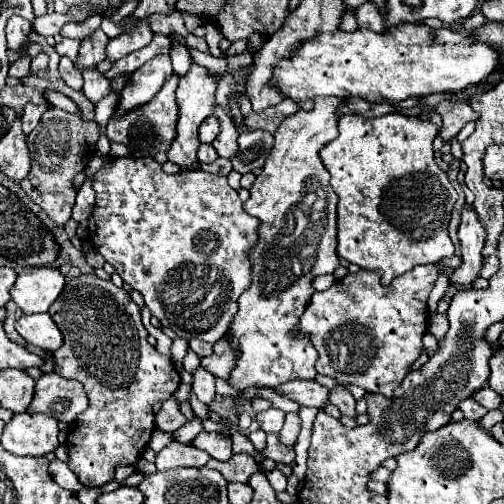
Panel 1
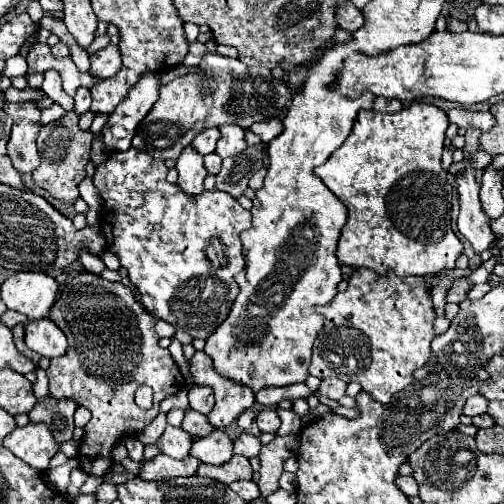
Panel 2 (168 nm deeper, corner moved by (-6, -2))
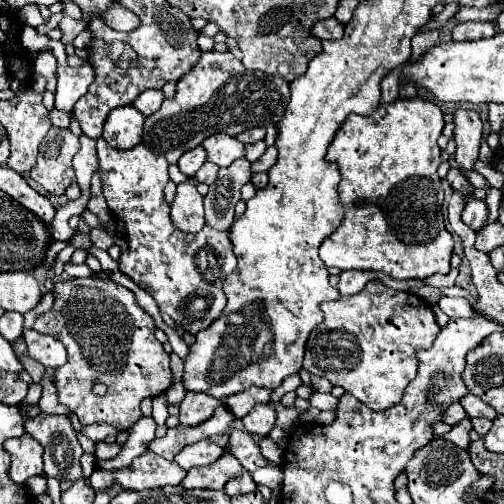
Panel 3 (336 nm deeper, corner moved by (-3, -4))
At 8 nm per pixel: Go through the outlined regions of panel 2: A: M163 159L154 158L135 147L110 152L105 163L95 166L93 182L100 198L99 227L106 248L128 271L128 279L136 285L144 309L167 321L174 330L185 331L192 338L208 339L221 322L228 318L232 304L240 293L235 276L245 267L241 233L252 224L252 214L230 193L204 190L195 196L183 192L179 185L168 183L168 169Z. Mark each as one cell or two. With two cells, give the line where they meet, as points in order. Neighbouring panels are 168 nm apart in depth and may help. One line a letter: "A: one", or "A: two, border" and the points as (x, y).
A: one

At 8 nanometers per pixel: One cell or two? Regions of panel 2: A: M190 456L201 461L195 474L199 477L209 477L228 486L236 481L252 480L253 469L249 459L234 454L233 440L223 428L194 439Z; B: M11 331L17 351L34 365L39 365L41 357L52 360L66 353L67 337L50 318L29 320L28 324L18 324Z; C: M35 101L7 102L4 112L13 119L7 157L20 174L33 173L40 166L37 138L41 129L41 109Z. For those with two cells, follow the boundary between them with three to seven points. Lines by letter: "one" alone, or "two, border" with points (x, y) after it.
A: two, border (235, 454), (221, 464), (201, 464)
B: two, border (25, 324), (23, 326), (24, 343), (41, 356)
C: one

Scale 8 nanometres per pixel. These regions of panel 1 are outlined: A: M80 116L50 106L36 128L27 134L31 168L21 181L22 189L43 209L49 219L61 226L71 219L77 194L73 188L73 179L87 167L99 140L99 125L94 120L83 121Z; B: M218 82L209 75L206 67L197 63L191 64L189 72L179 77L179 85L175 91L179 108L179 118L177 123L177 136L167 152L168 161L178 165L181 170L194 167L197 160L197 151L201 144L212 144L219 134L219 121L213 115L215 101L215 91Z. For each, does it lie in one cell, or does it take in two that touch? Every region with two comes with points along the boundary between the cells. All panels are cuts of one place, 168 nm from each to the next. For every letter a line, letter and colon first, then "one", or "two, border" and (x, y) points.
A: one
B: two, border (212, 114), (199, 125), (197, 139), (201, 143)

